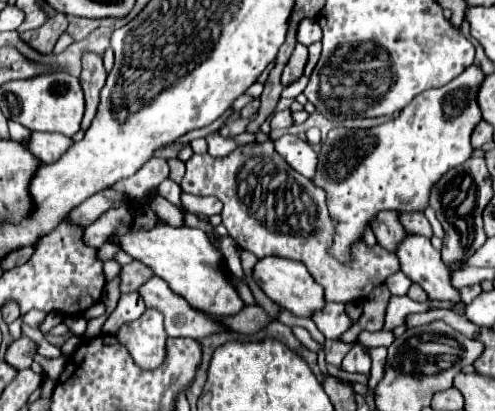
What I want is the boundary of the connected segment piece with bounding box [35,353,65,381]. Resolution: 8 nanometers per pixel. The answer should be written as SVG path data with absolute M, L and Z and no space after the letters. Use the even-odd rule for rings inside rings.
M35 353L35 361L43 367L45 375L47 375L47 377L51 377L53 381L57 381L57 379L59 379L59 375L61 375L61 371L63 371L63 367L65 367L65 359L63 359L63 357L49 359L49 357L43 357L43 355Z

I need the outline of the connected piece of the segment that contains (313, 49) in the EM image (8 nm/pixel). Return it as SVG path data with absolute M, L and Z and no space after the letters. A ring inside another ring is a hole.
M321 43L309 45L309 61L305 65L305 75L311 75L311 71L315 69L317 61L319 61L319 55L321 55Z

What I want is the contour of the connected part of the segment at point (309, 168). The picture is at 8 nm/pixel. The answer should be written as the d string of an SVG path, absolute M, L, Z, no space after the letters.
M283 135L275 141L275 151L303 177L313 179L317 171L317 153L311 149L309 143L297 139L295 135Z

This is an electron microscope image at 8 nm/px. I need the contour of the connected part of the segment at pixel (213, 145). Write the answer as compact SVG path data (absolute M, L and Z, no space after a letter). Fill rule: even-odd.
M219 131L207 135L205 139L207 139L207 143L209 143L209 153L211 153L211 155L227 155L227 153L231 153L233 149L237 149L237 143L231 141L231 139L221 137Z

